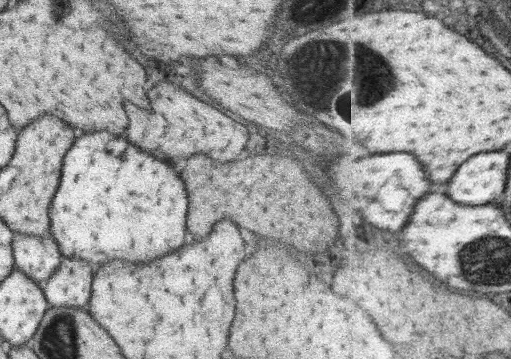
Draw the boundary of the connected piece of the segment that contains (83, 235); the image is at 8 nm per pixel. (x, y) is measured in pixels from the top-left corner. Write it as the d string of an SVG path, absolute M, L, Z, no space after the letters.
M99 131L75 141L65 155L63 177L48 211L51 237L58 243L60 254L87 261L94 272L111 259L143 263L167 251L175 251L185 243L187 193L177 171L139 147L129 145L125 139L117 137L117 143L111 143L111 139L111 133Z

